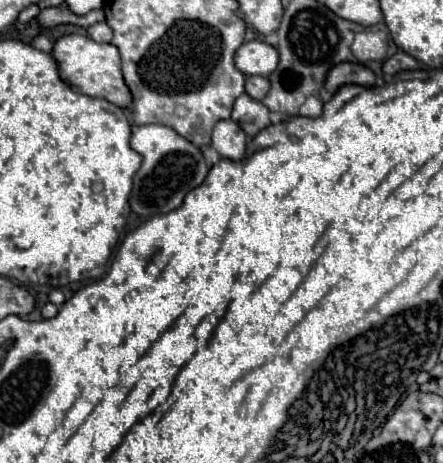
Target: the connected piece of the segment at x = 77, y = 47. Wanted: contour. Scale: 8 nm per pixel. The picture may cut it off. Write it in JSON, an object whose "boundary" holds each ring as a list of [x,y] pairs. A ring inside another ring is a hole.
{"boundary":[[[68,34],[56,40],[52,56],[58,62],[62,80],[72,90],[92,98],[104,98],[120,108],[130,106],[130,100],[132,100],[130,88],[126,88],[122,68],[120,68],[120,52],[118,48],[114,48],[114,44],[100,44],[90,40],[90,36],[82,36],[82,34]]]}

